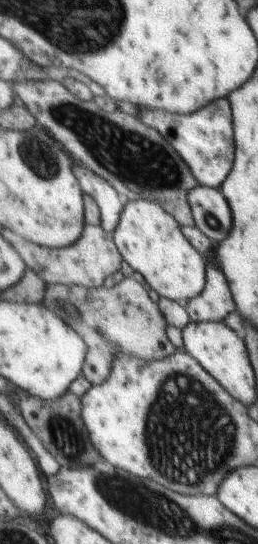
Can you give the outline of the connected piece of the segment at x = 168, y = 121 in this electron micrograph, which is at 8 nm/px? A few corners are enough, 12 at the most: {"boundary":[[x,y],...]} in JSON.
{"boundary":[[228,98],[188,116],[144,110],[200,185],[232,172]]}

